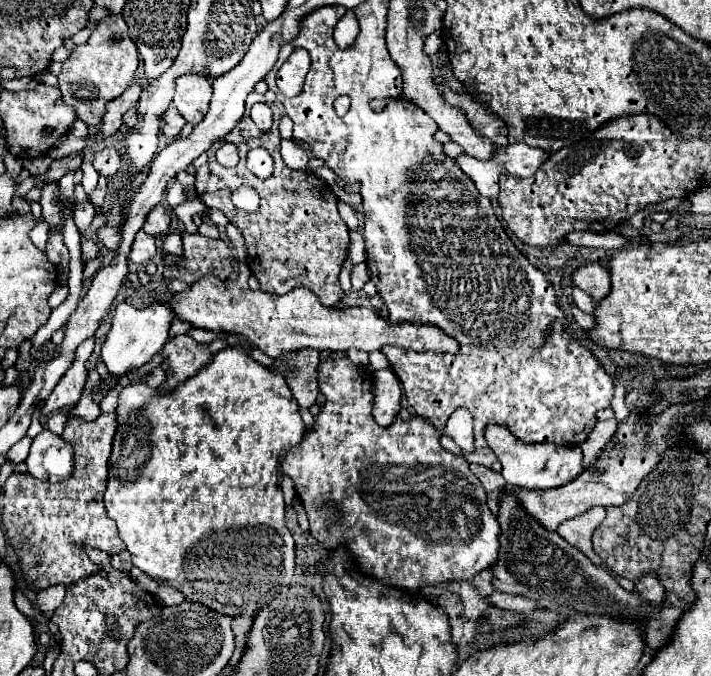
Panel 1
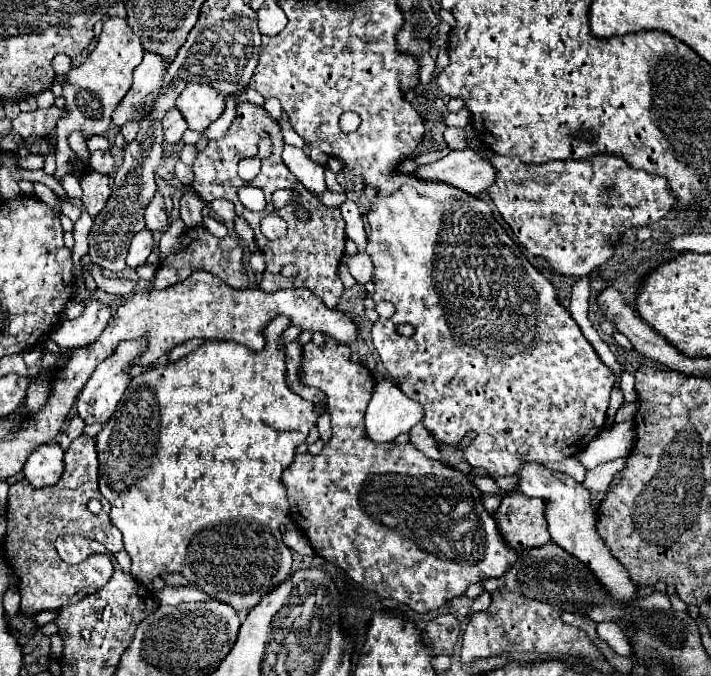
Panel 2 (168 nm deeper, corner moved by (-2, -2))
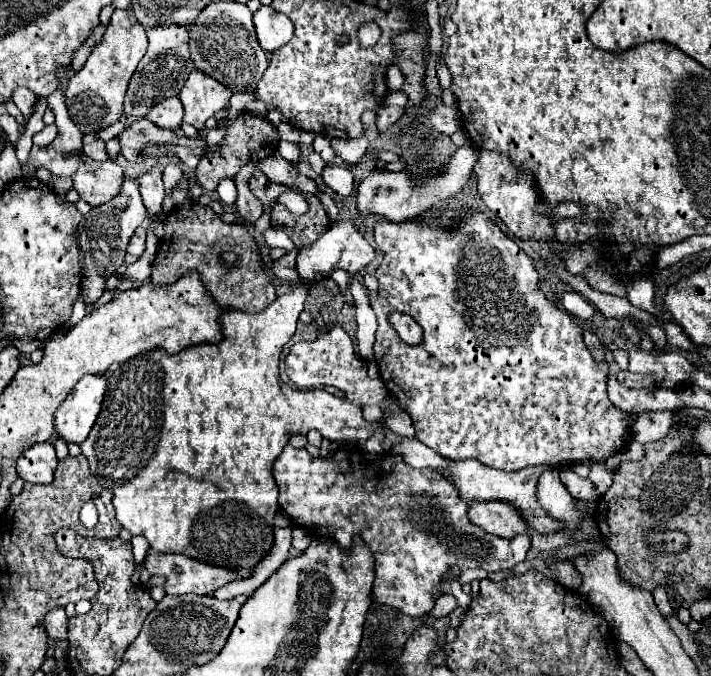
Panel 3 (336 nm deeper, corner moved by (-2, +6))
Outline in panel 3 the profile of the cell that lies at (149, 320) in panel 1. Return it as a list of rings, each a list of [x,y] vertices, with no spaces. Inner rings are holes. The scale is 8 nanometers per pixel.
[[[109,373],[103,377],[83,377],[55,411],[55,431],[65,443],[81,445],[87,439],[87,433],[91,431],[103,403],[107,377]]]

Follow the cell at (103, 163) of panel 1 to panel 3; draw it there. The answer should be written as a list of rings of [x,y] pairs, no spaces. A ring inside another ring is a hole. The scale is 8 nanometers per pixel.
[[[87,133],[83,137],[83,153],[87,157],[93,157],[95,161],[105,161],[107,159],[107,151],[105,151],[105,143],[93,135],[93,133]]]

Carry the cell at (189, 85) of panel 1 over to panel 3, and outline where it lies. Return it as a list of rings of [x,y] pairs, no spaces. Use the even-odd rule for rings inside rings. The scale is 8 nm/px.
[[[193,69],[179,93],[179,99],[185,107],[185,123],[201,131],[209,117],[215,117],[227,107],[231,95],[233,91],[229,87],[225,87],[211,75]]]

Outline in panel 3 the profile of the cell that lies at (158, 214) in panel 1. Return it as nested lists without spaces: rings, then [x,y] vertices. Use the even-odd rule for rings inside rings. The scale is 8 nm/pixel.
[[[151,167],[143,175],[139,175],[139,193],[143,197],[143,205],[147,207],[149,215],[161,215],[161,201],[165,197],[163,181],[161,181],[163,171],[159,167]]]

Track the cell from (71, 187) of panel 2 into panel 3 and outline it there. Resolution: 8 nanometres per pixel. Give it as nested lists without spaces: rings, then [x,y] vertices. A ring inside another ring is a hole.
[[[61,89],[51,93],[47,97],[47,103],[49,103],[49,109],[55,113],[55,125],[57,125],[59,133],[47,147],[31,147],[31,155],[29,155],[27,163],[21,167],[21,171],[23,171],[23,175],[35,175],[37,169],[45,167],[57,177],[71,177],[75,173],[75,169],[79,167],[79,161],[81,161],[81,137],[83,135],[73,125],[73,121],[69,119],[69,113],[67,113],[67,107],[65,107],[65,97],[63,97]]]

